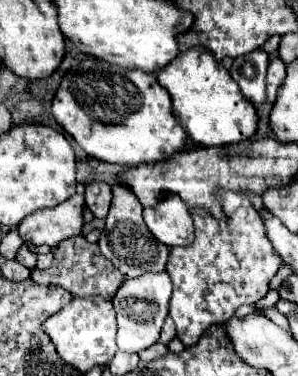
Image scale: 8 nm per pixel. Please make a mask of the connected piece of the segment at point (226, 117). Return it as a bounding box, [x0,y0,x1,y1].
[156,48,258,146]

